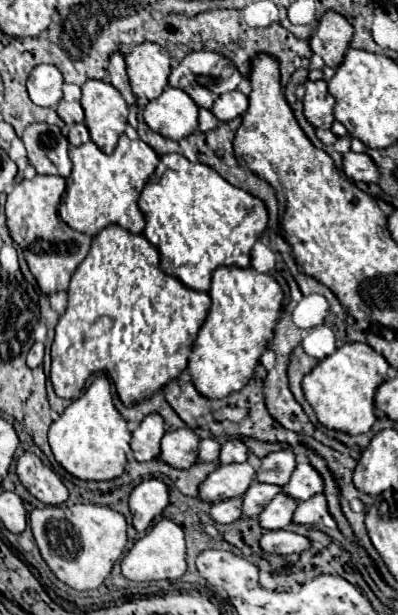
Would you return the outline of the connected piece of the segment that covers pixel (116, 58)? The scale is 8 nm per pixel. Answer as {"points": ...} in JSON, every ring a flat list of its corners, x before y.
{"points":[[114,54,112,56,112,60,110,60,110,78,112,78,112,86,122,92,124,100,128,104,136,104,136,96,130,90,130,82,128,82,128,74,126,74,126,66,124,66,122,54]]}

